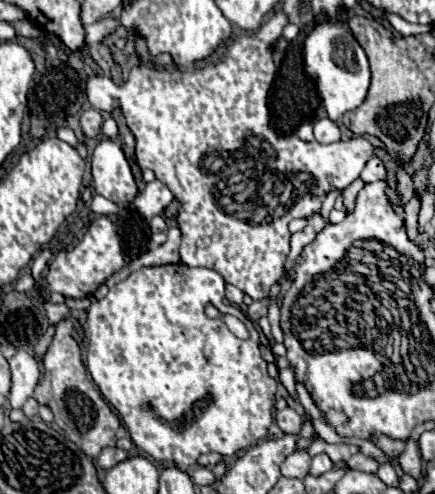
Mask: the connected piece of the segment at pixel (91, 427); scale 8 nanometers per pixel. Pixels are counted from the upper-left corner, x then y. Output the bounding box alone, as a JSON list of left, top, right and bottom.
[35,320,121,460]

